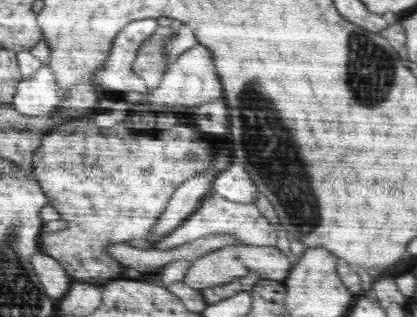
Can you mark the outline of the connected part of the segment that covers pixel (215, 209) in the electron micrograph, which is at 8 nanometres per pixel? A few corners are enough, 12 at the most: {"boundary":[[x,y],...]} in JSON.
{"boundary":[[210,192],[163,251],[227,233],[245,245],[277,246],[254,203]]}

